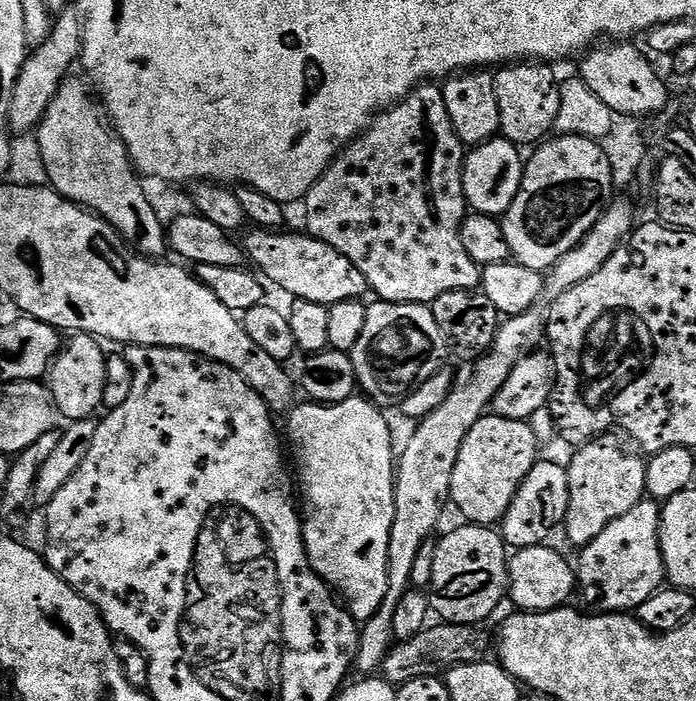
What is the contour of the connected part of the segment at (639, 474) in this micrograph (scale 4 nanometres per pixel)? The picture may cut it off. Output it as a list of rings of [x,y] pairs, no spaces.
[[[605,434],[583,445],[572,464],[567,465],[570,502],[562,532],[568,535],[570,543],[577,546],[594,542],[594,538],[598,538],[598,534],[602,534],[602,530],[614,522],[614,518],[622,518],[622,514],[634,510],[634,506],[645,499],[645,457],[635,451],[627,452],[614,437],[615,435]]]

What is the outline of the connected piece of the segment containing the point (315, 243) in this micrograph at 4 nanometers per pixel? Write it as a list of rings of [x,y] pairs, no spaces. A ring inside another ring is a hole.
[[[252,230],[252,233],[245,240],[242,240],[245,257],[251,263],[253,260],[257,264],[255,267],[262,273],[265,281],[271,282],[273,280],[282,291],[289,292],[296,300],[318,302],[329,306],[347,300],[361,299],[365,295],[363,292],[369,291],[366,278],[362,278],[362,270],[358,270],[358,266],[354,266],[354,262],[350,262],[350,258],[338,254],[338,250],[334,250],[334,246],[326,246],[326,242],[316,240],[307,234],[283,236],[284,234],[280,230]]]

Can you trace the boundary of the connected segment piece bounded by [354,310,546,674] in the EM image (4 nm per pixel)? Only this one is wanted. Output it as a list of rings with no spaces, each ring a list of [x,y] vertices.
[[[531,310],[501,323],[491,348],[477,359],[480,361],[461,380],[459,377],[455,381],[446,402],[415,425],[416,433],[409,438],[404,453],[399,453],[396,469],[396,509],[388,551],[388,589],[380,609],[369,620],[363,621],[360,628],[360,645],[356,651],[354,665],[357,673],[375,673],[372,671],[375,668],[377,671],[388,657],[388,649],[394,643],[394,610],[398,610],[398,602],[402,602],[402,598],[410,590],[410,570],[414,570],[414,558],[418,558],[422,546],[433,539],[432,531],[439,526],[440,519],[444,516],[444,503],[447,505],[452,495],[450,478],[454,478],[454,462],[458,462],[458,450],[462,450],[466,434],[470,434],[474,422],[481,420],[489,411],[498,390],[502,390],[502,382],[510,378],[510,370],[518,366],[520,359],[537,351],[545,343],[545,325],[541,317],[539,320],[535,314],[536,312]]]

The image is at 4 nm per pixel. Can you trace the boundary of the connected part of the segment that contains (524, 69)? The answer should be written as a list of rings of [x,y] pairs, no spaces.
[[[516,62],[495,73],[503,139],[517,146],[536,146],[553,135],[558,110],[562,110],[562,80],[552,68],[555,67],[548,62]]]

